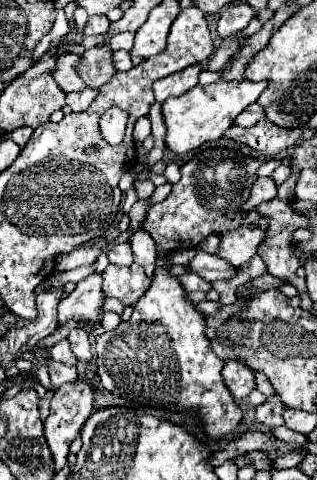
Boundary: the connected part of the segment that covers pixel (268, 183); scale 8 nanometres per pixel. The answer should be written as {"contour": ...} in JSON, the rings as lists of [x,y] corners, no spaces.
{"contour":[[[263,177],[258,179],[254,186],[252,187],[250,198],[247,200],[246,204],[242,206],[244,212],[249,213],[252,208],[259,205],[264,201],[269,201],[277,196],[277,185],[273,179],[268,177]]]}

